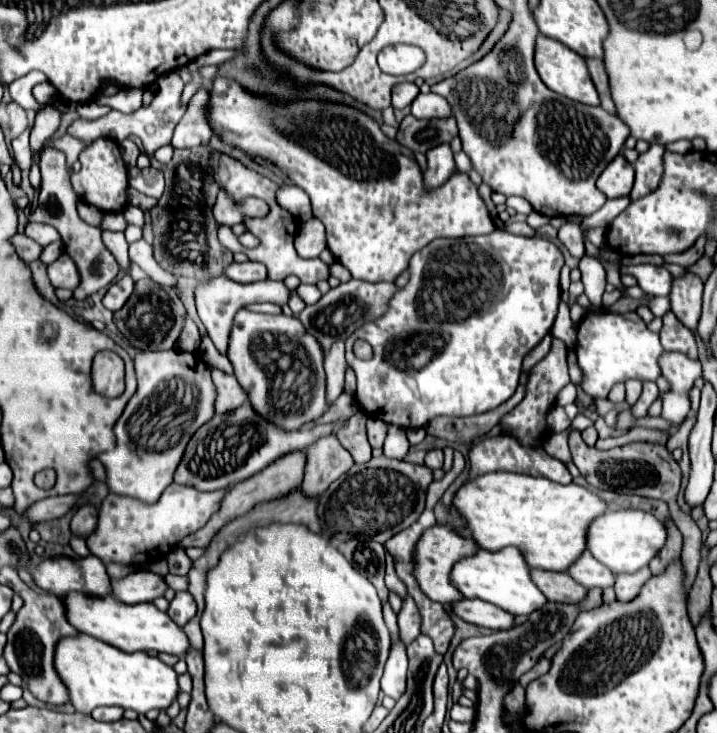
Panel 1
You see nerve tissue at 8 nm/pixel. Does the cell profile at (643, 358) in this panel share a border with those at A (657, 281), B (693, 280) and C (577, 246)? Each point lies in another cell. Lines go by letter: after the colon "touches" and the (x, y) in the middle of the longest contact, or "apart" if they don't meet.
A: apart
B: apart
C: apart

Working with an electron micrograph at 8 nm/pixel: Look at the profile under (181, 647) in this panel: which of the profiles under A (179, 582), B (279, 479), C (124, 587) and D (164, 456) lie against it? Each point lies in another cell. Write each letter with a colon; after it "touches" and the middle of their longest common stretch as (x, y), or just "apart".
A: apart
B: apart
C: touches (130, 603)
D: apart

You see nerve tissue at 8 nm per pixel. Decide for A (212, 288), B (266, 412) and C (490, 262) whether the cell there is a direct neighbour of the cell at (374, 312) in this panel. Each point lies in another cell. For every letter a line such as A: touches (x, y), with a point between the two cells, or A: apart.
A: touches (316, 302)
B: touches (311, 333)
C: touches (375, 319)

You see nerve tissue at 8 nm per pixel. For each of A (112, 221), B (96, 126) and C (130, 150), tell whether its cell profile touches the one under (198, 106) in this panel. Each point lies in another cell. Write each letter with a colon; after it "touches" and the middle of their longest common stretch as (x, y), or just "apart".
A: apart
B: touches (176, 124)
C: apart

